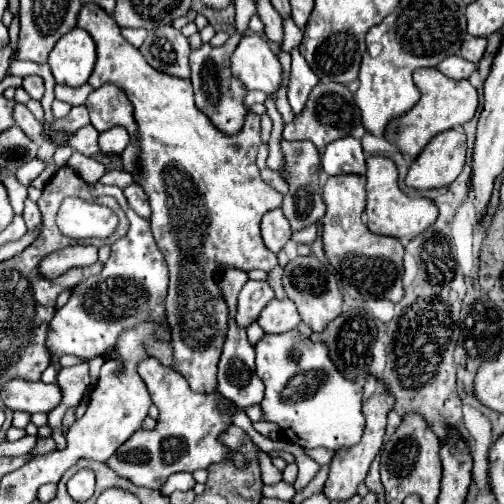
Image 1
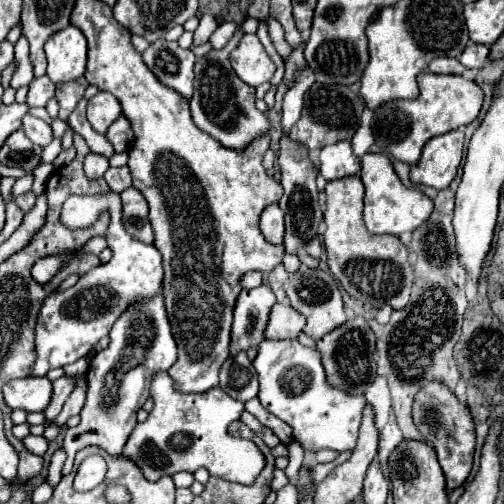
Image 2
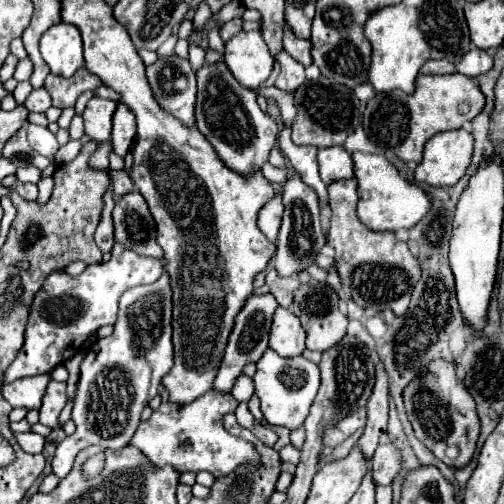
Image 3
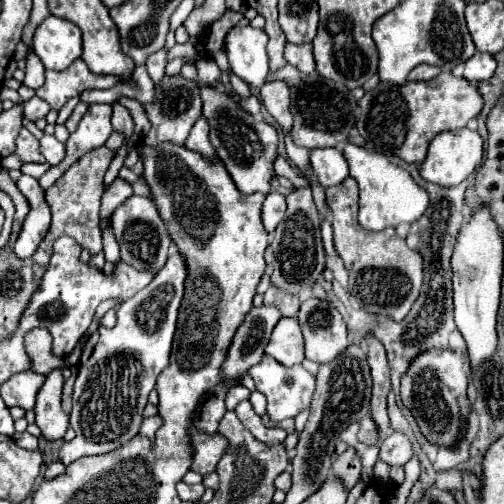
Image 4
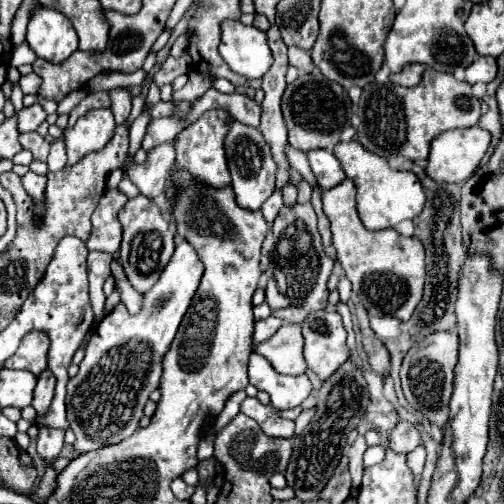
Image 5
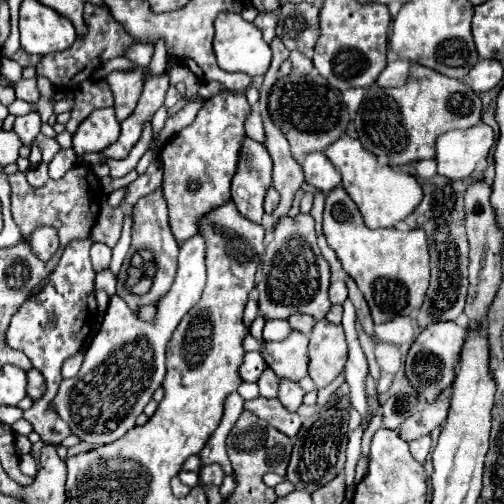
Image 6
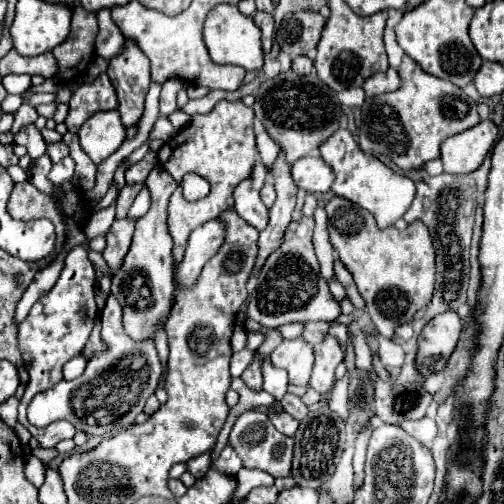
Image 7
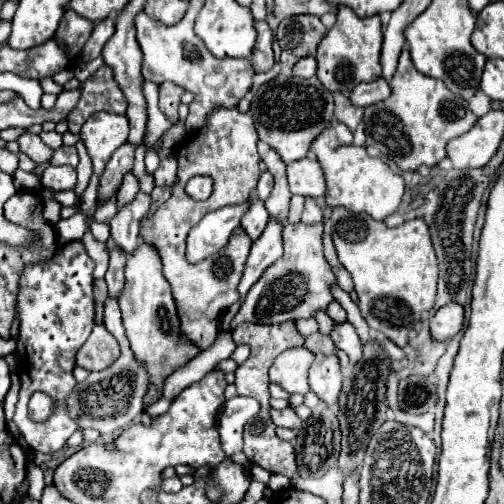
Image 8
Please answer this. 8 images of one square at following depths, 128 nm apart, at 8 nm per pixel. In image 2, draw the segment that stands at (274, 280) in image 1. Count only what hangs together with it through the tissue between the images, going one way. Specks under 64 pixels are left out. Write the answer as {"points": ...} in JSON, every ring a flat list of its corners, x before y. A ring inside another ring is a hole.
{"points":[[278,264,266,278,268,278,268,286,270,286,272,292,276,294,278,302,288,304,288,298,286,298,286,292,284,292,284,284,288,282,288,272,284,270,284,266]]}

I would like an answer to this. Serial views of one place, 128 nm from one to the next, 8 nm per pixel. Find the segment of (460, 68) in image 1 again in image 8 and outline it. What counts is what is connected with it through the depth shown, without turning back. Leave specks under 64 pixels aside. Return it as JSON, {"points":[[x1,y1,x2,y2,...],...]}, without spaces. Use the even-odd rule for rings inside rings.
{"points":[[378,78,374,82,368,84,358,84,352,92,350,92,350,102,358,108,366,108,372,104,378,104,380,100,386,100,390,96,390,86,386,80]]}

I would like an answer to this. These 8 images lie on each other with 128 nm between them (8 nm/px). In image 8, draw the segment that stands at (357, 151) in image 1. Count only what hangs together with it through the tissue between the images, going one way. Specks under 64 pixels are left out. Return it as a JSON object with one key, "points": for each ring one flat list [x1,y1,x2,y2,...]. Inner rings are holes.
{"points":[[302,158,288,164,288,184,292,194,300,194,306,198,322,198,326,192,324,174,316,160]]}

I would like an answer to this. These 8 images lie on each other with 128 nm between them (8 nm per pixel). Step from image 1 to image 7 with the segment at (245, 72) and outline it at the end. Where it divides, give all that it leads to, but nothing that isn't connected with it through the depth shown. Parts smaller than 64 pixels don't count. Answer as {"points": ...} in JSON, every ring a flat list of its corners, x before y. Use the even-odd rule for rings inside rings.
{"points":[[216,4,206,16,204,30,202,30,204,44,208,48,210,58,216,64,238,64,246,70,260,70,264,62,264,52,260,44,260,28,254,24,252,18,244,16,238,6,232,4]]}

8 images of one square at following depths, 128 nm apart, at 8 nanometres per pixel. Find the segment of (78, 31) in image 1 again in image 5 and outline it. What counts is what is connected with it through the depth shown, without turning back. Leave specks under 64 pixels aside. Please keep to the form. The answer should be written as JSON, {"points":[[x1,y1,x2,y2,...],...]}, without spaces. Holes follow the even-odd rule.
{"points":[[44,6,32,12,26,42,38,58,50,62,62,62,78,48,78,36,72,22,62,12]]}

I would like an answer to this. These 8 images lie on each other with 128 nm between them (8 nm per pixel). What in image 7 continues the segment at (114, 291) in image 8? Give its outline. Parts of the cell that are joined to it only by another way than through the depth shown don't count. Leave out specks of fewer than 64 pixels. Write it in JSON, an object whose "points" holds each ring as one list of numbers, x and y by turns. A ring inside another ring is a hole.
{"points":[[132,218,114,220,114,224,110,226,110,230,106,234,108,244,106,244,102,256,112,270,112,276,116,276,120,264,124,262,124,256,130,248,130,240,134,236,134,228,136,228,136,220,132,220]]}

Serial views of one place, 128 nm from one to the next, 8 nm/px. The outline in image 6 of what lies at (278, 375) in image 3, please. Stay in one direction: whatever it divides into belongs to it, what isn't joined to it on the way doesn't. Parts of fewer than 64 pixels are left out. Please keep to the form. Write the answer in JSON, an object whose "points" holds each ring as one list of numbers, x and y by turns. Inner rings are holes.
{"points":[[246,352,244,354,244,360,240,364,240,378,246,380,246,382,256,382,264,370,266,362,262,360,262,354,260,352],[282,378,278,400,284,404,284,408,288,412,298,412,298,408,302,406,302,396,304,396,304,390,296,382,290,382,290,380]]}

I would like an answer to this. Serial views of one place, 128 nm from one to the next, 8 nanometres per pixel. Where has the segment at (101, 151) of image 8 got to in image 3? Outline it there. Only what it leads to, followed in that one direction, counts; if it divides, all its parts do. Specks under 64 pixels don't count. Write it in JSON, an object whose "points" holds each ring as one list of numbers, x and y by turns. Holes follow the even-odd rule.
{"points":[[94,96,86,104,86,110,82,112,84,134,90,140,94,140,94,142,106,142,106,140,110,140,114,110,116,110,116,102],[48,176,48,178,42,178,42,180,38,182,38,188,40,188,38,202,40,202,40,204,44,204,44,202,50,198,50,194,52,194,52,188,54,188,54,180,52,180,52,176]]}

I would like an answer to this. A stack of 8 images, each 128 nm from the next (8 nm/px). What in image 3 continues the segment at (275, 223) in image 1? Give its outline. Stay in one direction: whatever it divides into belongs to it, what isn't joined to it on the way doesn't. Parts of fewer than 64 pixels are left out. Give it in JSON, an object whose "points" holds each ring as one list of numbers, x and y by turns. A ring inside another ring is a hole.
{"points":[[274,196,258,214,258,226,268,236,268,240,272,240,272,242,276,240,280,220,282,220,282,212,284,212,284,204,282,204,280,196]]}

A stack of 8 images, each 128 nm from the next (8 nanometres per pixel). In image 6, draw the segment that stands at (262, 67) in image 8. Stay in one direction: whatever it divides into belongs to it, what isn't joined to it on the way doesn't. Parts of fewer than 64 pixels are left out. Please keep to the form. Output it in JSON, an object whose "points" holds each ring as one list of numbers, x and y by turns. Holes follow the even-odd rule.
{"points":[[260,12,254,20,254,24,262,30,264,34,264,40,270,44,272,38,274,38,274,30,276,30,276,20,278,20,278,14,276,12]]}

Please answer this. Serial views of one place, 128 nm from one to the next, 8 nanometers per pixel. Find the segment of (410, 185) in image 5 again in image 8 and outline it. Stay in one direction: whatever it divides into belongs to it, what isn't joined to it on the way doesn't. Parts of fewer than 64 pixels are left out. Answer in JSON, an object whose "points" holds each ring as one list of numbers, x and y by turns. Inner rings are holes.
{"points":[[328,128,312,142,310,150,316,154,324,178,326,178,326,204,334,210,338,206,348,208,356,214,366,212,376,220,384,220,392,212,396,212,402,194,404,194,404,180,394,174,388,164,384,164,380,158,370,158,364,146,354,144,338,144,338,140,330,140]]}

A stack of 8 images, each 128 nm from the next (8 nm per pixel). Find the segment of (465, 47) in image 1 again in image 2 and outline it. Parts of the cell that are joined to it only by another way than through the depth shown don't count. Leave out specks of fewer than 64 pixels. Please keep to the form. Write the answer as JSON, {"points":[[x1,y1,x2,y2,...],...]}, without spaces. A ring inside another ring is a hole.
{"points":[[470,42,468,46,466,46,466,50,462,52,462,56,460,56,460,64,464,66,464,68,482,68,486,62,488,62,488,48,486,46,482,46,482,44,474,44,474,42]]}

